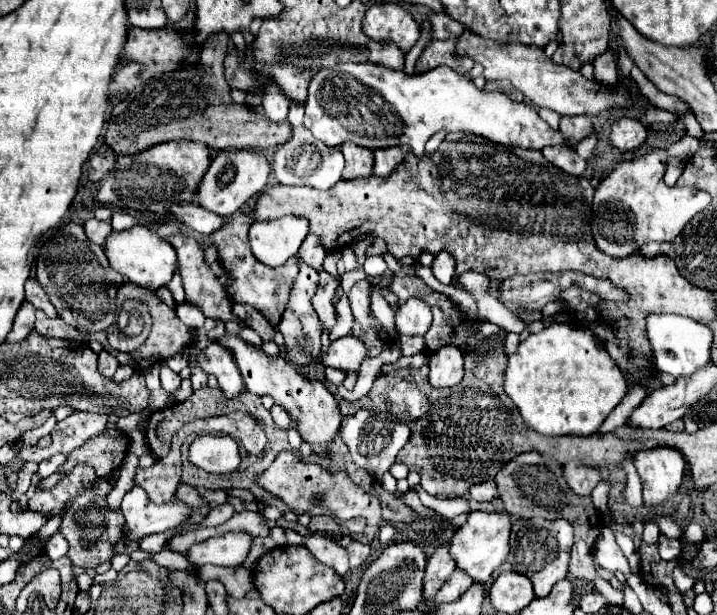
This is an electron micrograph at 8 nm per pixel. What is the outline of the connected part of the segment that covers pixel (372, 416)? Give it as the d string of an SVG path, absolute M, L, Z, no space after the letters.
M361 409L351 417L343 417L339 433L351 451L353 463L357 467L365 469L375 479L379 479L385 471L389 471L389 467L395 463L399 449L403 449L403 445L409 441L409 435L411 435L411 431L405 423L397 421L389 413L377 413L371 409Z

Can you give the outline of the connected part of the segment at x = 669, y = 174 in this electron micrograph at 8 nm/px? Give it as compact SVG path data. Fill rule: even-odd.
M670 157L667 160L666 171L665 171L665 183L667 185L675 185L677 183L677 179L679 179L679 175L682 174L683 164L676 157Z

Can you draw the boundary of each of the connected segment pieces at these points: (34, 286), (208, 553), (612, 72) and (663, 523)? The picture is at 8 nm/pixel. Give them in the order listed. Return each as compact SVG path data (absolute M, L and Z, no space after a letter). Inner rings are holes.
M29 277L27 283L25 283L25 299L27 299L29 303L33 303L37 309L45 311L47 317L57 317L55 307L53 307L51 301L47 299L47 293L43 291L43 287L37 283L35 277Z
M225 533L217 537L209 537L203 543L195 543L187 551L187 559L193 565L223 565L223 567L239 567L251 549L249 533Z
M605 51L603 55L599 55L593 61L593 67L595 67L595 79L599 79L599 83L607 83L607 87L611 87L611 83L619 81L617 59L611 51Z
M655 515L657 517L657 521L659 521L659 529L661 529L661 533L665 533L667 537L683 537L683 529L679 527L679 525L675 525L673 521L669 521L667 517L663 517L663 515Z

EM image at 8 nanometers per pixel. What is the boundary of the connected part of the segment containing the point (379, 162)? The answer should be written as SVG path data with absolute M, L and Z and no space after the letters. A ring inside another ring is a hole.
M385 147L375 149L375 173L377 177L387 177L407 155L407 147Z

